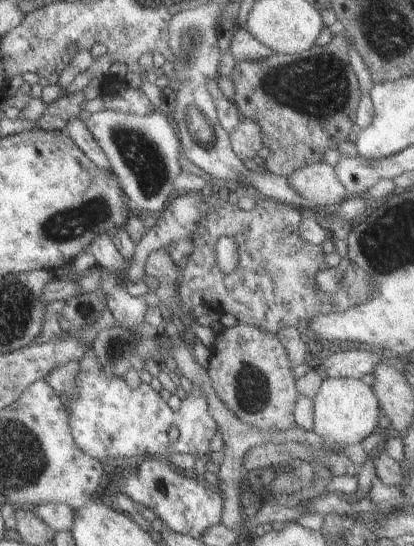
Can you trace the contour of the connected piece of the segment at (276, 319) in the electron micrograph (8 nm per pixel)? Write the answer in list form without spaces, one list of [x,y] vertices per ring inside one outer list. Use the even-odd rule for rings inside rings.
[[[264,195],[259,196],[256,203],[251,210],[246,211],[227,201],[225,204],[219,204],[215,210],[211,210],[209,214],[205,214],[199,220],[197,230],[191,234],[193,250],[182,262],[181,278],[177,282],[180,307],[192,310],[202,304],[213,310],[230,311],[239,323],[253,325],[265,331],[277,333],[282,328],[293,327],[302,333],[307,333],[309,320],[315,314],[341,312],[341,310],[347,310],[349,306],[365,302],[371,296],[371,292],[373,292],[371,278],[368,278],[367,272],[352,261],[351,266],[343,272],[343,280],[339,282],[337,292],[325,294],[317,286],[315,276],[321,270],[327,269],[325,266],[326,254],[321,245],[309,244],[299,236],[299,223],[305,213],[294,206],[289,206],[289,204]],[[219,236],[231,236],[238,248],[237,266],[235,266],[235,270],[231,270],[227,274],[215,266],[215,254],[213,252],[215,252],[215,242]]]

